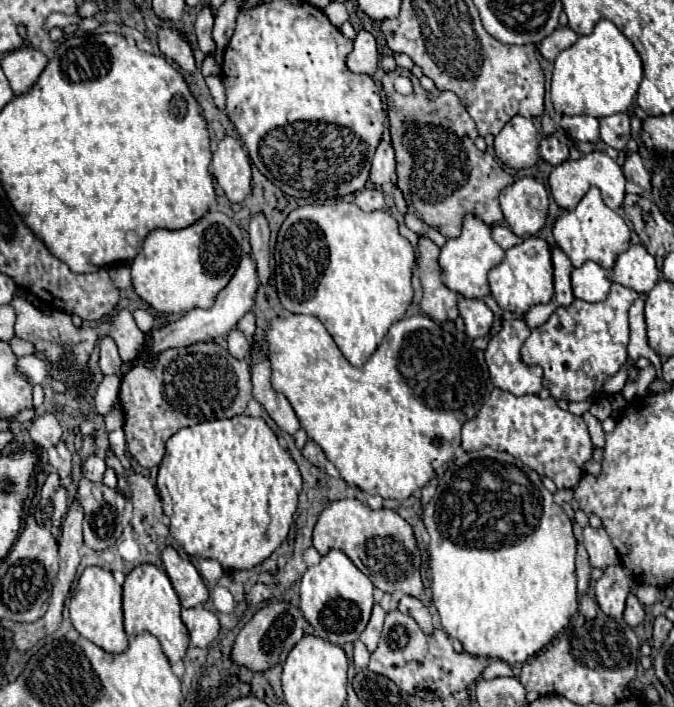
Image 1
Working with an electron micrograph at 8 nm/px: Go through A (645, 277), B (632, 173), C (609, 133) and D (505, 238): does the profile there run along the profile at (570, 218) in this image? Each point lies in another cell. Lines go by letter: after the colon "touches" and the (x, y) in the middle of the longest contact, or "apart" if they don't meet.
A: touches (617, 257)
B: apart
C: apart
D: apart

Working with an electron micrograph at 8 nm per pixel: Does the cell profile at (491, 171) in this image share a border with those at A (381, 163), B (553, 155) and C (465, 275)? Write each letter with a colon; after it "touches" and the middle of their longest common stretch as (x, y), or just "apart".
A: touches (394, 154)
B: apart
C: touches (461, 223)

